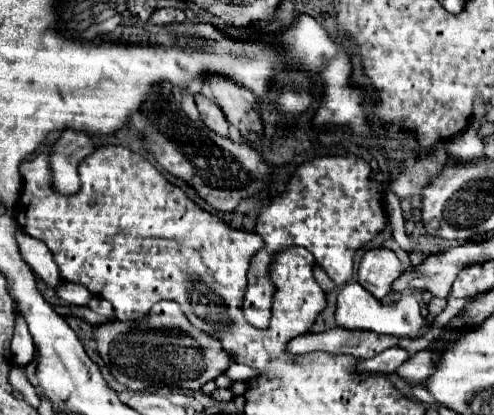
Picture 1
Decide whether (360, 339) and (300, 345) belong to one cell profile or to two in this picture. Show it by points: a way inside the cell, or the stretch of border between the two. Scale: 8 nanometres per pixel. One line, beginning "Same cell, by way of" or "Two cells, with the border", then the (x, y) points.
Same cell, by way of (330, 340)

